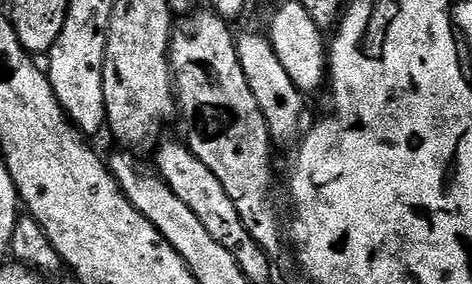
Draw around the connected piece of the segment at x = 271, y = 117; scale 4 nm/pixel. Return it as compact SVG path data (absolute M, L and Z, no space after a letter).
M256 33L239 34L236 37L236 50L242 63L242 71L246 75L246 83L250 83L250 91L254 91L258 107L262 107L262 115L266 119L273 142L288 141L292 136L295 138L301 132L300 120L304 117L306 97L294 83L294 79L290 79L286 67L282 67L271 41L261 34L260 37Z

